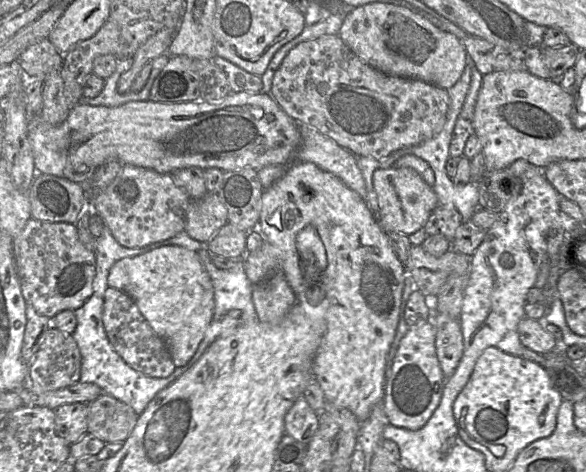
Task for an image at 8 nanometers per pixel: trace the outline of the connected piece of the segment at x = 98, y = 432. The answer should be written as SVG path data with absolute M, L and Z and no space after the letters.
M106 393L87 405L88 432L106 444L124 443L139 417L129 405Z

